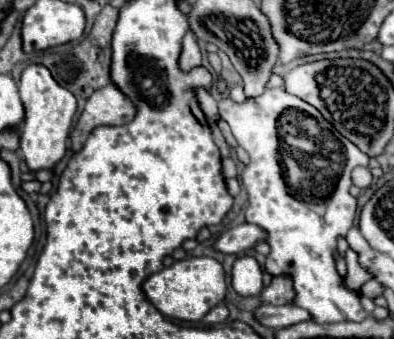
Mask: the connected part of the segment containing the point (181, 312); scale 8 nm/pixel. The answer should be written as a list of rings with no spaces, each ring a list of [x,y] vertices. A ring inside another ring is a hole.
[[[210,256],[184,258],[184,260],[174,262],[172,266],[166,266],[164,270],[152,274],[142,284],[142,290],[146,292],[146,298],[154,304],[154,308],[160,310],[164,316],[186,320],[186,322],[198,322],[214,306],[218,306],[226,296],[224,268],[218,260],[214,260]]]

